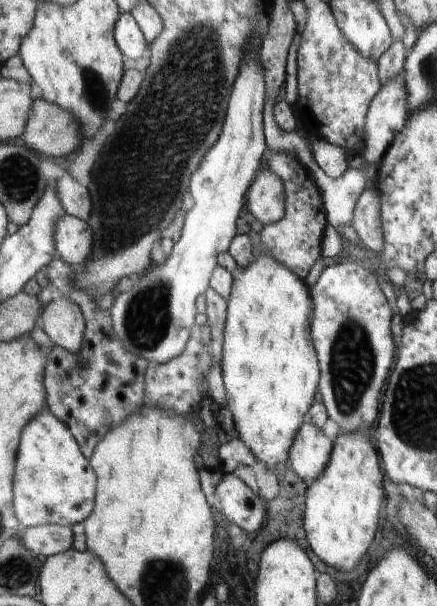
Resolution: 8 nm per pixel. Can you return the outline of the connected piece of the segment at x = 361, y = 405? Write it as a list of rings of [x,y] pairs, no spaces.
[[[346,259],[341,263],[333,263],[333,265],[327,265],[323,268],[319,278],[315,285],[310,288],[311,301],[313,301],[313,317],[311,317],[311,343],[313,347],[317,349],[317,359],[319,365],[321,365],[321,381],[319,381],[319,391],[321,392],[321,399],[323,405],[327,408],[327,415],[329,419],[335,421],[340,427],[340,431],[363,431],[373,425],[377,415],[379,415],[379,395],[381,395],[381,387],[385,383],[385,377],[389,375],[391,371],[391,365],[393,365],[393,359],[395,359],[395,343],[393,343],[393,337],[391,337],[391,317],[393,317],[393,311],[389,307],[389,301],[385,299],[383,291],[379,285],[377,277],[371,273],[368,269],[363,267],[363,264],[356,260]]]

